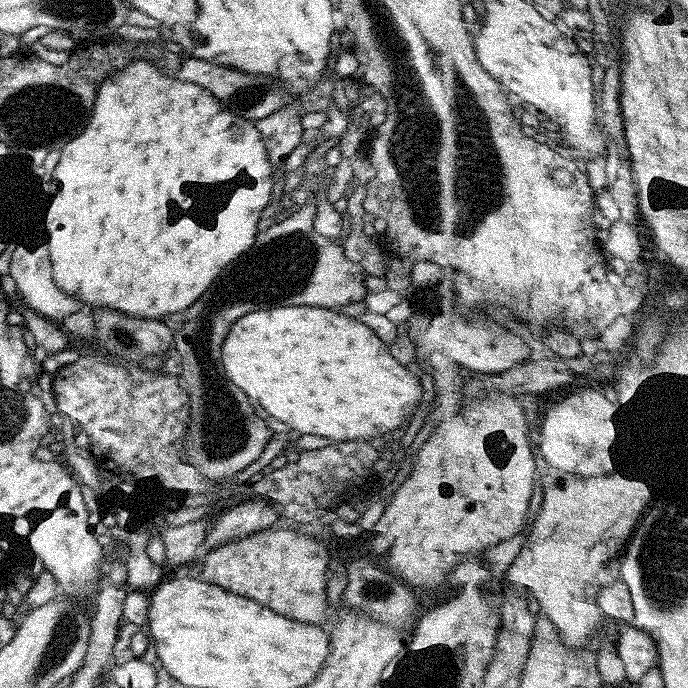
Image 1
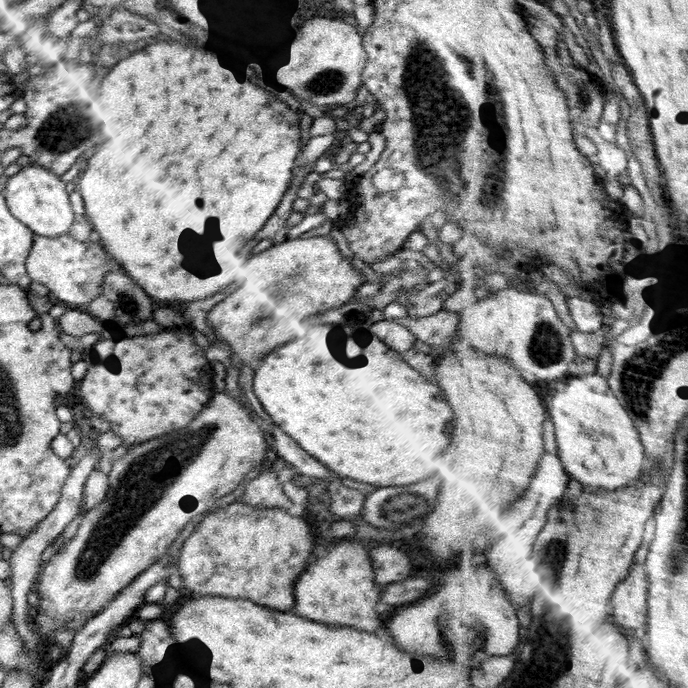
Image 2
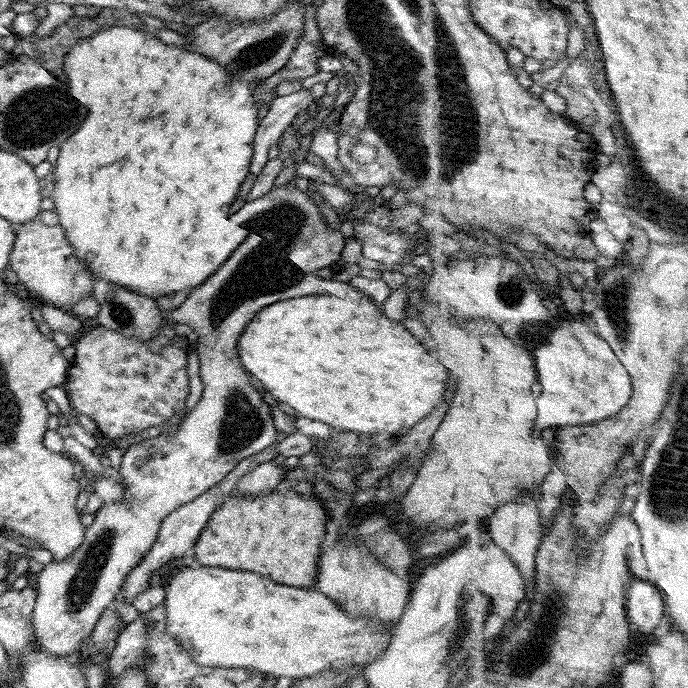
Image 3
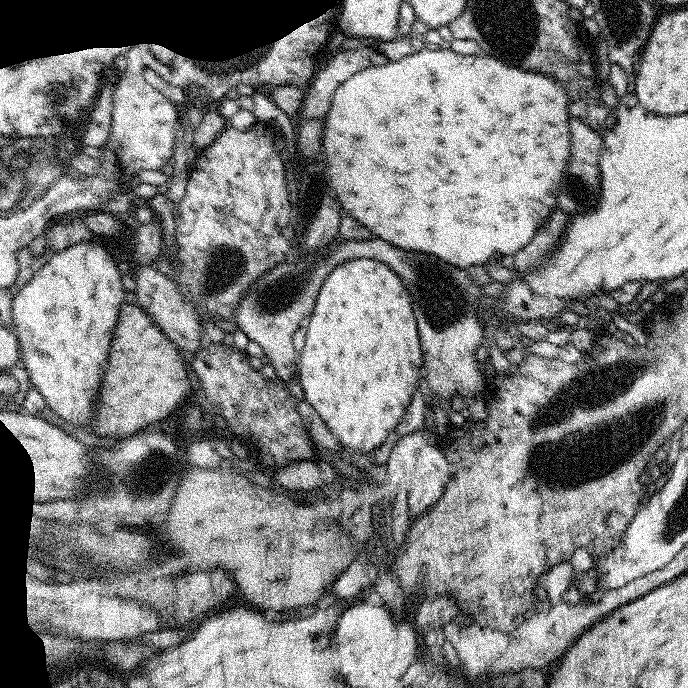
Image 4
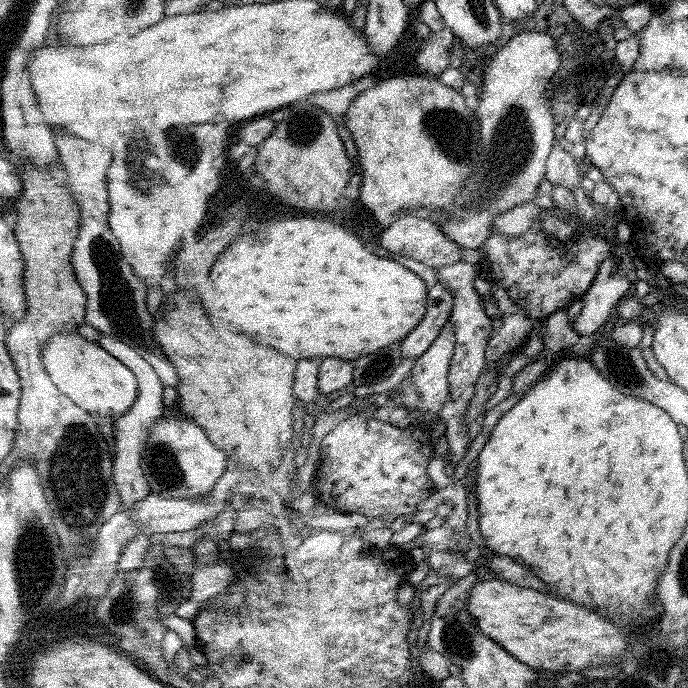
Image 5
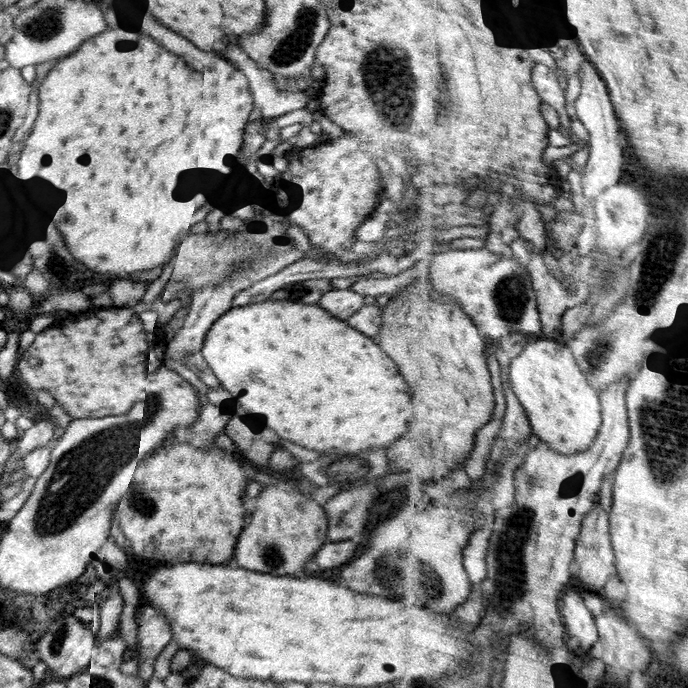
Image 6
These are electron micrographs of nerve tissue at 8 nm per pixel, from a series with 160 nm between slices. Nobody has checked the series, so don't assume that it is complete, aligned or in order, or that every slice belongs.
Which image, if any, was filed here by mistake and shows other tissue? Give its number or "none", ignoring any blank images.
none

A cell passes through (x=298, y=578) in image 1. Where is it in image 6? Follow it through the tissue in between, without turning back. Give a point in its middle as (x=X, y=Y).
(x=183, y=503)

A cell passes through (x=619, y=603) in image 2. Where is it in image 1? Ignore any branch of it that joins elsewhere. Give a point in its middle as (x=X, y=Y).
(x=617, y=603)

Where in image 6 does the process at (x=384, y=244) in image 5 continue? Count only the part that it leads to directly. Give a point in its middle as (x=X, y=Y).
(x=212, y=421)

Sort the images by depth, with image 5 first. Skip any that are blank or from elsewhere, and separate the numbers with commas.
5, 6, 2, 3, 1, 4

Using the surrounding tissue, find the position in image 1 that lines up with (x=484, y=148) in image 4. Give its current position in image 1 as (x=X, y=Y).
(x=156, y=179)

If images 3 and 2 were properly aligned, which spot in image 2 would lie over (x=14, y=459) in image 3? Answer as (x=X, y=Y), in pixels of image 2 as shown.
(x=16, y=465)

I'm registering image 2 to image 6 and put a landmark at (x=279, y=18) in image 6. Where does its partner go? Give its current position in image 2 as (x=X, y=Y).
(x=323, y=44)

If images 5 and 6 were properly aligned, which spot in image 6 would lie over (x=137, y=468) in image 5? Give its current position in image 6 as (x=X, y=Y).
(x=544, y=280)

